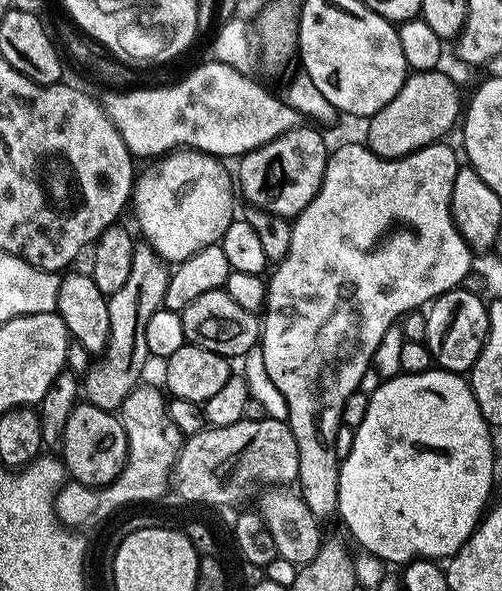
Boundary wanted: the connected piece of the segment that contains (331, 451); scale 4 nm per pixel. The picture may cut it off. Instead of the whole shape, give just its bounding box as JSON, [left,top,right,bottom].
[261,140,473,520]

